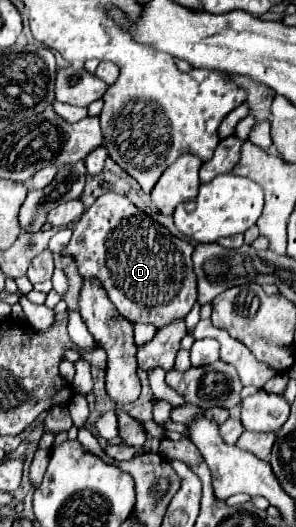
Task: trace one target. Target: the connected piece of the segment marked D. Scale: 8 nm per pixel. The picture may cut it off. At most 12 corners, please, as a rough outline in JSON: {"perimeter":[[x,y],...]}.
{"perimeter":[[108,192],[60,254],[120,316],[160,330],[196,302],[190,242]]}

